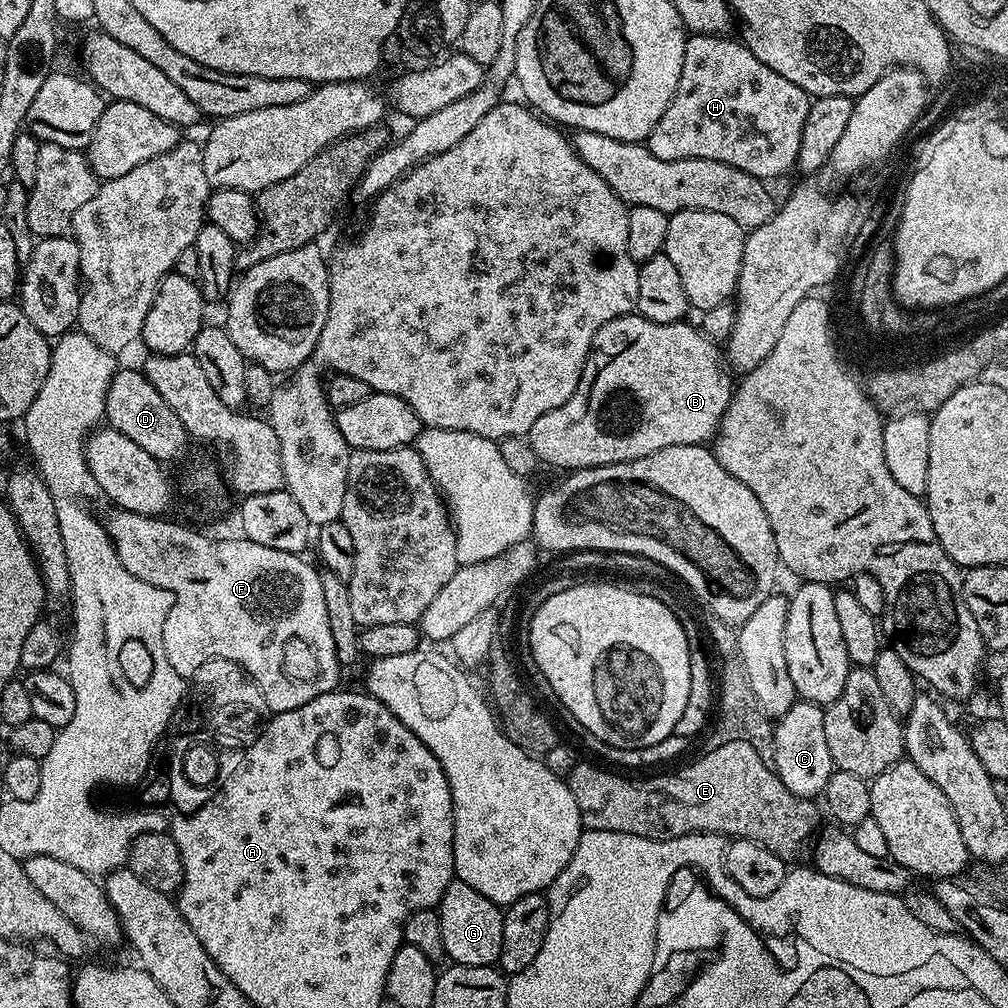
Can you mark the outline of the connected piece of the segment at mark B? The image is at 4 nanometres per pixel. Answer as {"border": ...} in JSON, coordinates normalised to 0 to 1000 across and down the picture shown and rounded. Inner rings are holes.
{"border":[[[624,312],[609,315],[609,319],[601,319],[593,331],[589,331],[587,349],[579,360],[577,375],[569,387],[569,391],[558,403],[546,407],[546,411],[538,411],[534,419],[525,427],[523,434],[526,442],[530,442],[530,450],[541,461],[549,460],[552,464],[559,466],[570,466],[572,464],[592,464],[602,460],[612,460],[613,458],[625,458],[633,454],[641,454],[641,450],[649,450],[653,446],[661,446],[661,442],[677,442],[678,440],[701,441],[709,434],[710,427],[714,423],[714,416],[720,411],[722,400],[726,398],[728,388],[728,377],[722,374],[723,366],[720,364],[719,354],[712,346],[711,338],[698,330],[693,324],[683,321],[679,317],[658,321],[657,319],[645,319],[640,313],[634,312]]]}

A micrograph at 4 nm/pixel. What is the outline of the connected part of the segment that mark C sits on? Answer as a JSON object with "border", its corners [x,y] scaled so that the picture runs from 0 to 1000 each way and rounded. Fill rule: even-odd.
{"border":[[[791,693],[790,698],[769,715],[764,754],[780,784],[789,790],[810,792],[816,787],[825,771],[827,759],[823,752],[823,739],[819,736],[819,716],[814,699]]]}

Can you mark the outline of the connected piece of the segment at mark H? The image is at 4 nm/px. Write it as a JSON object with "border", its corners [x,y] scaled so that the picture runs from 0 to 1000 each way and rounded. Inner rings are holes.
{"border":[[[684,35],[679,42],[679,57],[677,58],[677,77],[673,77],[673,89],[669,89],[669,97],[665,101],[665,105],[661,105],[661,113],[657,113],[657,117],[653,117],[653,125],[649,125],[649,129],[643,135],[641,145],[645,149],[645,153],[649,153],[649,157],[657,157],[658,159],[676,159],[677,157],[700,157],[708,161],[720,161],[720,165],[728,165],[732,169],[740,169],[740,173],[750,175],[759,181],[766,181],[769,175],[778,175],[785,167],[791,166],[790,158],[792,157],[792,149],[796,141],[796,133],[800,125],[800,117],[802,116],[802,105],[804,96],[792,85],[788,85],[788,81],[783,81],[781,77],[776,77],[776,73],[772,73],[768,69],[764,69],[764,65],[760,65],[760,62],[752,62],[752,58],[748,58],[748,54],[733,39],[722,40],[721,35],[716,36],[691,36]]]}

